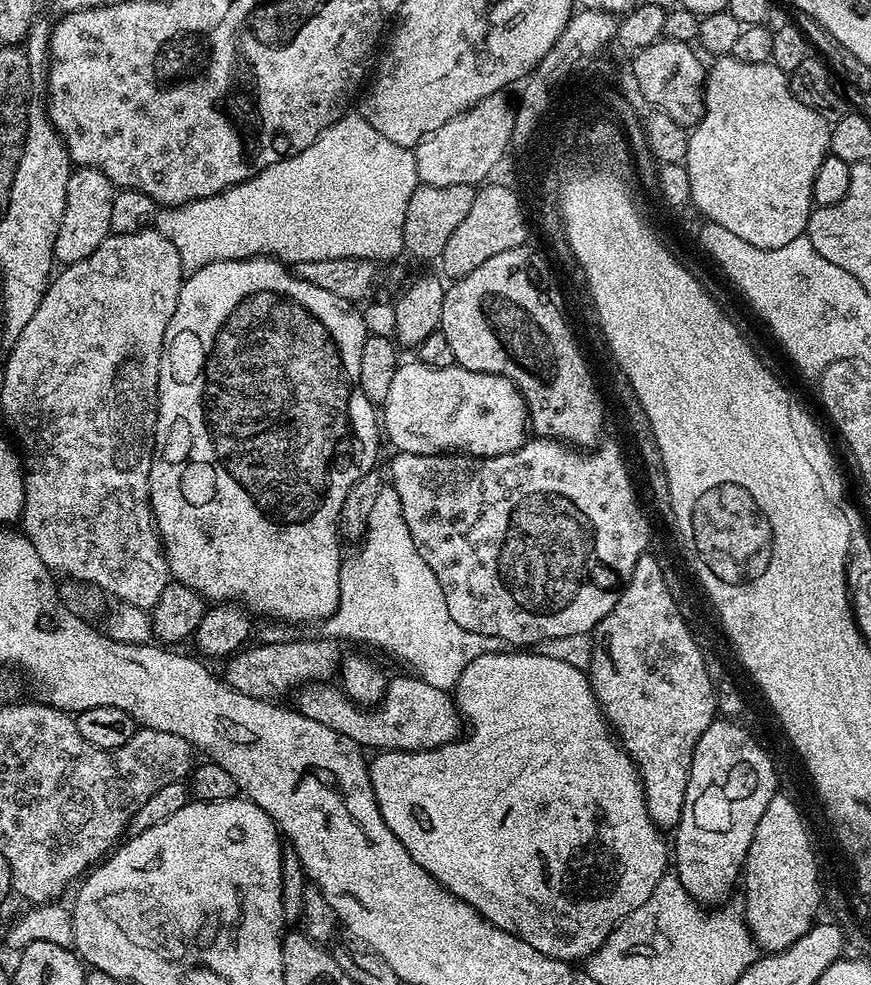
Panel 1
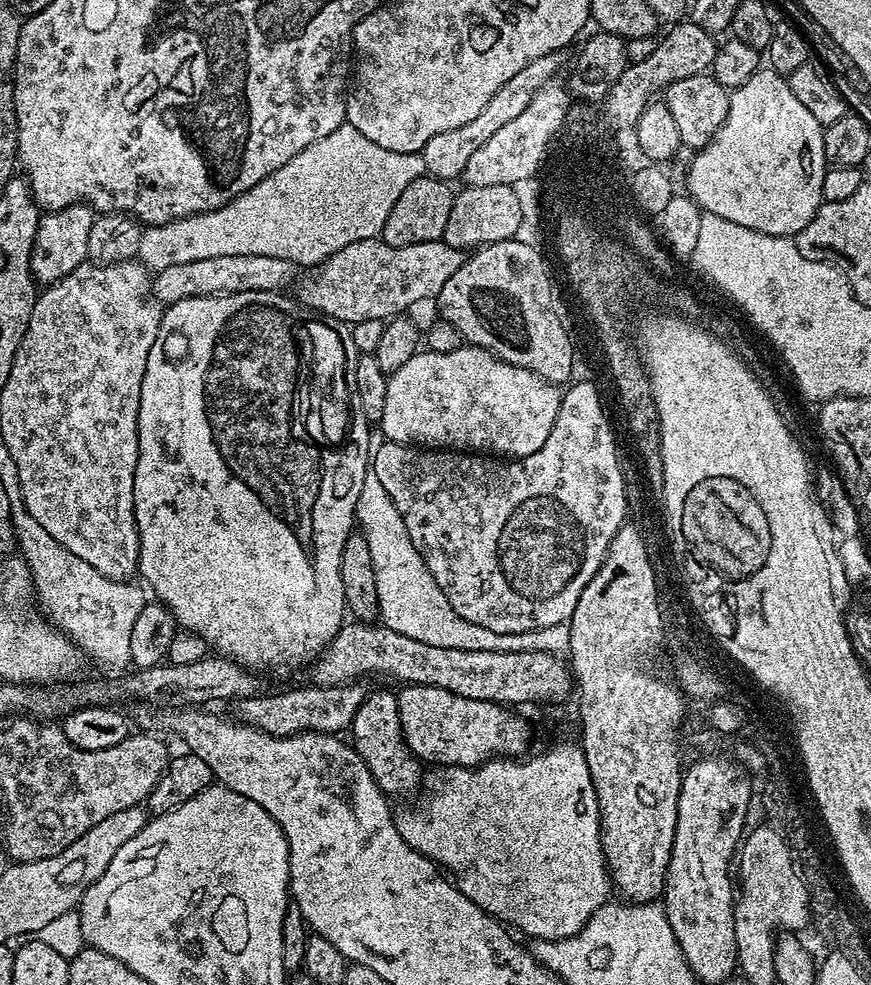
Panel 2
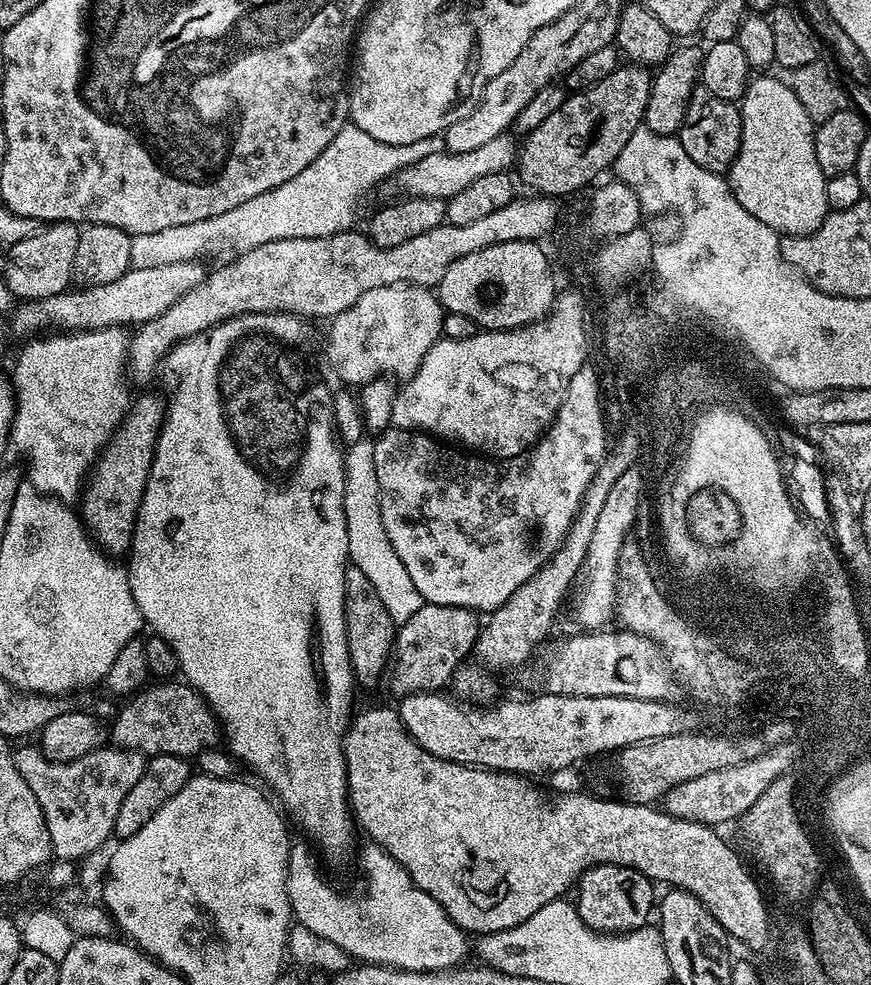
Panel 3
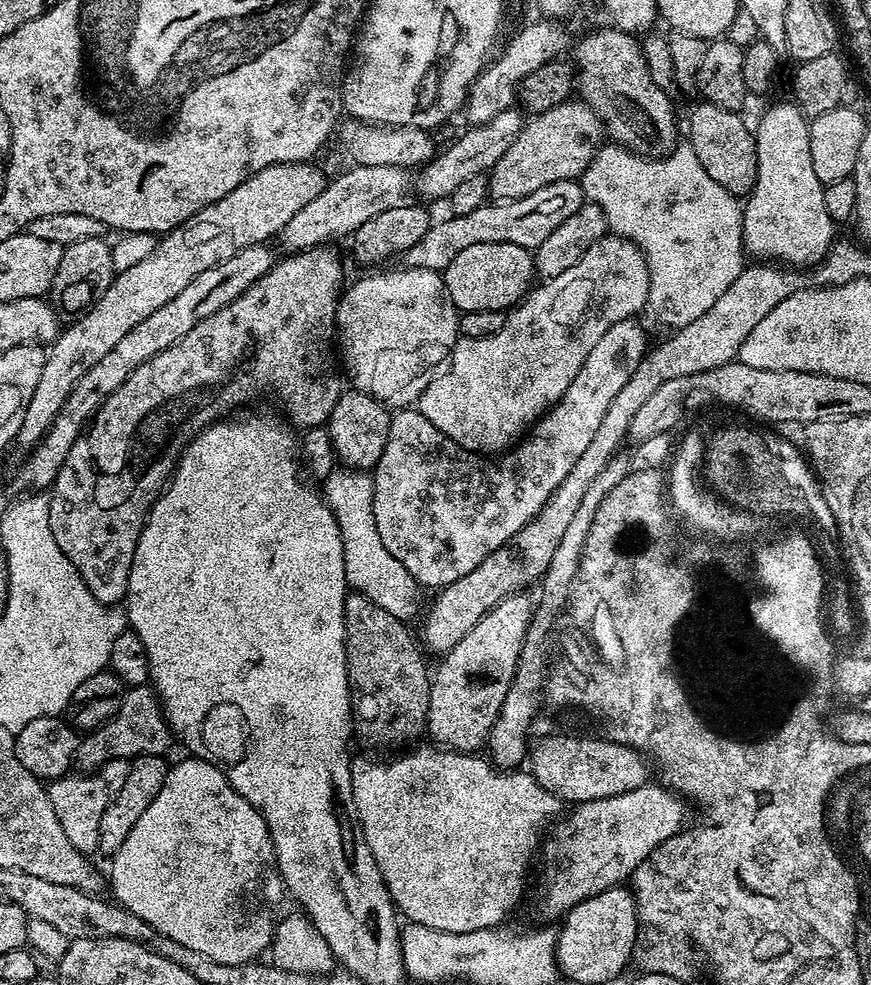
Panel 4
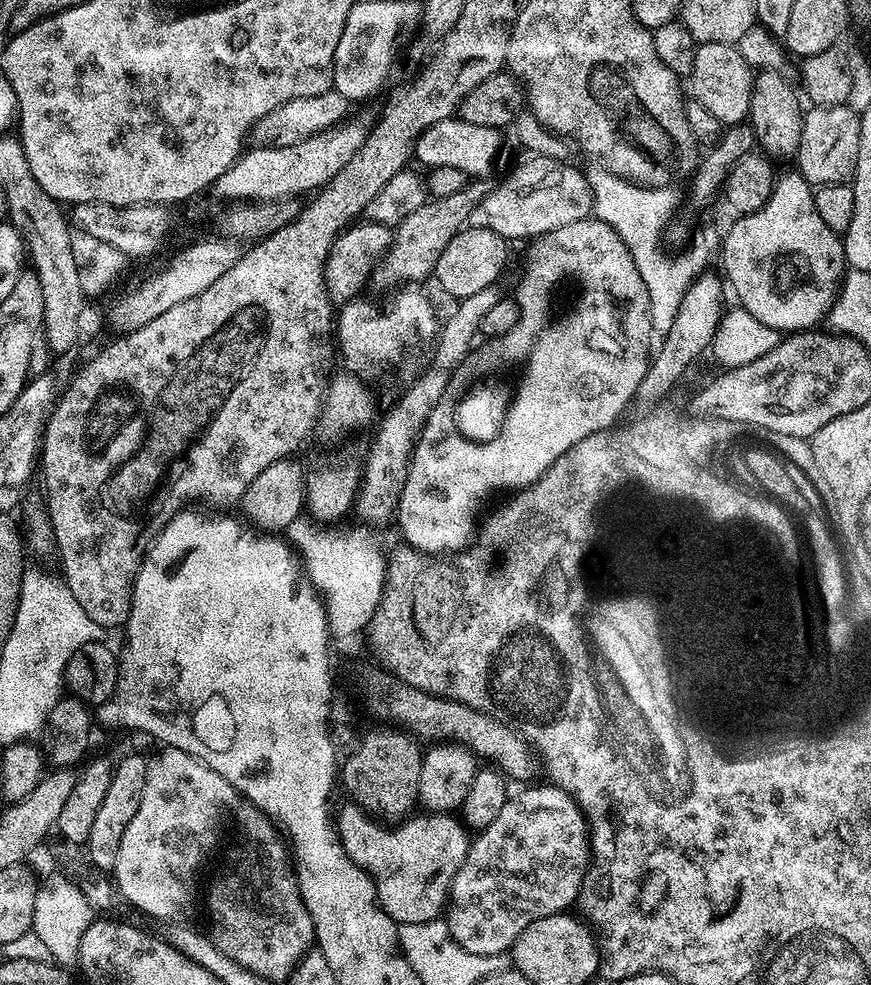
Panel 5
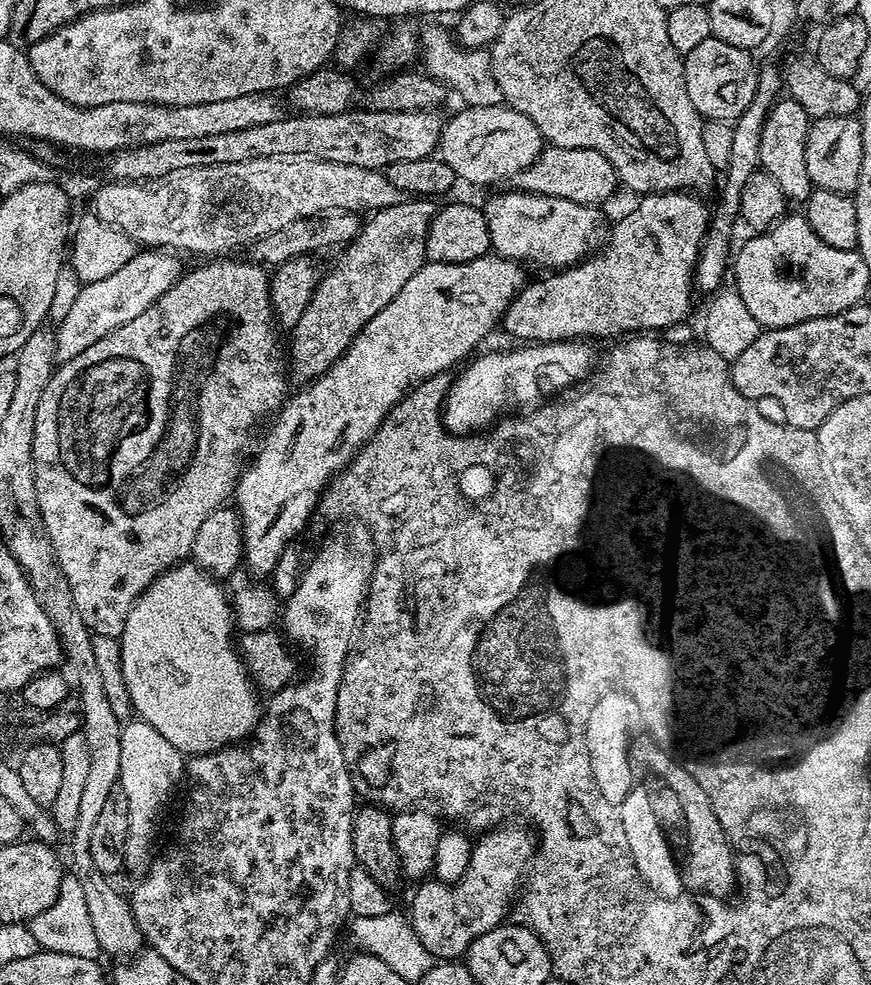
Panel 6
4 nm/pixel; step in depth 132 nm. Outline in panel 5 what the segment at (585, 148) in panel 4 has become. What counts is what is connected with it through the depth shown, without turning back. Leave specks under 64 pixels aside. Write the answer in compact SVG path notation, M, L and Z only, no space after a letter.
M482 178L473 179L456 194L447 195L445 199L431 199L397 225L392 245L381 267L377 269L375 283L382 284L387 281L399 285L405 282L422 282L420 280L427 275L429 277L435 271L442 250L449 245L451 238L463 231L475 206L482 202L482 198L488 196L490 186L486 183L488 182Z

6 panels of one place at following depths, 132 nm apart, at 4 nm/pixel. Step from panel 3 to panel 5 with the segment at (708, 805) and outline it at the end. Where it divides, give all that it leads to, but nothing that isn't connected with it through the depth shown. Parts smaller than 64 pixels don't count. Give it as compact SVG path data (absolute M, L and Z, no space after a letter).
M545 784L546 786L536 785L525 787L528 789L506 800L496 819L473 839L473 842L469 845L468 854L466 859L464 859L463 865L455 874L454 882L449 892L451 908L446 916L446 925L449 932L452 933L454 940L472 954L478 954L479 956L491 959L496 958L496 955L502 952L507 953L516 944L518 937L521 936L522 932L529 925L536 922L538 918L550 917L554 913L567 911L570 908L569 905L571 903L573 905L583 891L586 882L584 878L590 864L590 850L592 851L592 840L587 816L577 806L576 800L568 792L561 790L553 784Z

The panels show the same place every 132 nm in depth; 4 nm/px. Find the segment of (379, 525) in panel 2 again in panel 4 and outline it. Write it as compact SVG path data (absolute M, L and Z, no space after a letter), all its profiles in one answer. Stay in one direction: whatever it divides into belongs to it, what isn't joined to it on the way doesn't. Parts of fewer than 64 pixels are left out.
M335 470L322 480L322 495L340 527L344 547L344 565L349 589L362 593L370 602L378 602L382 610L394 614L394 618L405 622L420 608L421 585L382 546L378 526L374 522L374 482L367 471Z

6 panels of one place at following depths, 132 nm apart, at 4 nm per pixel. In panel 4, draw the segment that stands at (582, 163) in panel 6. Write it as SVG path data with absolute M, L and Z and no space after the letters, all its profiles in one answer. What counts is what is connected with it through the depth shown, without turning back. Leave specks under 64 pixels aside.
M576 180L550 182L540 190L517 200L489 202L471 214L449 215L448 220L437 219L432 228L426 230L426 238L422 238L418 246L410 246L402 260L409 268L429 268L443 273L444 268L454 262L454 257L462 254L462 250L478 246L482 242L510 242L514 246L535 250L585 203L584 189Z

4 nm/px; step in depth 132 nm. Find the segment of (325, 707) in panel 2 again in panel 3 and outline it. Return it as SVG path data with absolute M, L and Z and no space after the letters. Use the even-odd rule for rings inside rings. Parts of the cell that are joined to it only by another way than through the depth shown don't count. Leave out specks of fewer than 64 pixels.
M424 604L397 629L394 661L390 670L391 690L402 698L414 692L445 689L467 657L465 655L475 649L481 627L479 615L470 608ZM176 682L153 683L123 701L124 709L110 724L110 740L115 747L129 748L146 758L162 754L196 758L221 739L222 725L203 696L187 682L172 683Z

